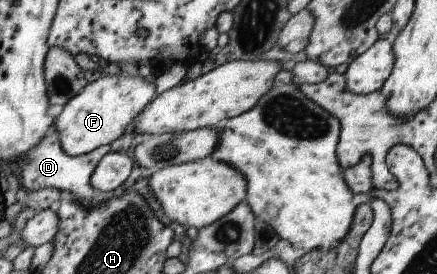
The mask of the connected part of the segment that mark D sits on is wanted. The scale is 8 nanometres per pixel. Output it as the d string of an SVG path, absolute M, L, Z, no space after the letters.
M50 130L45 138L33 146L29 152L25 152L16 162L21 167L21 184L23 189L29 191L39 190L40 188L55 188L55 190L61 193L71 194L72 198L75 198L77 204L81 204L83 208L95 208L99 206L101 202L113 198L113 196L119 196L126 189L119 185L117 188L108 192L99 192L91 186L89 178L97 166L97 162L101 160L101 157L109 152L110 146L105 145L103 147L92 150L90 153L83 156L67 156L61 146L59 146L59 138L57 138L57 132Z

